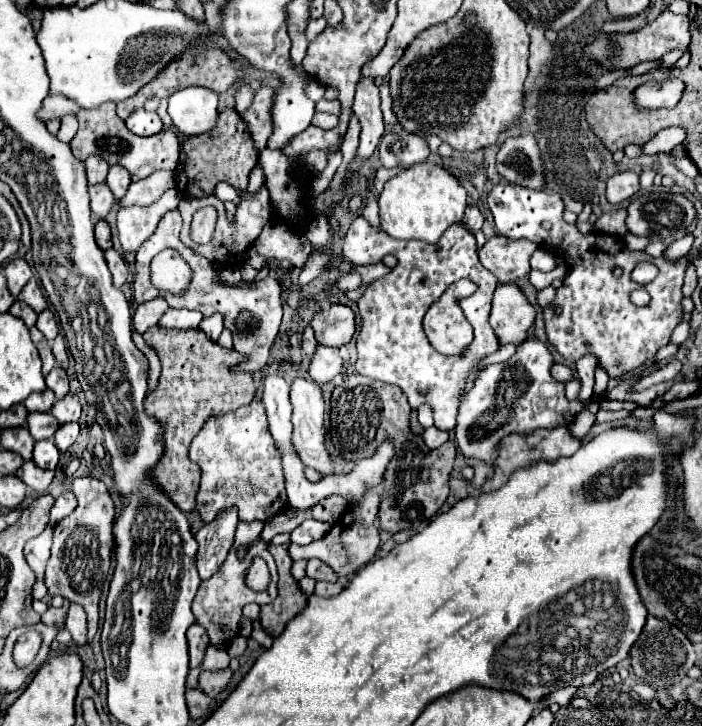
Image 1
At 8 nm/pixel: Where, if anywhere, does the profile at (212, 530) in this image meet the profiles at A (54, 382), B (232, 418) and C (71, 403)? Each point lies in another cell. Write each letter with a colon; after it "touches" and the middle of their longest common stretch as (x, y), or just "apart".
A: apart
B: touches (224, 511)
C: apart

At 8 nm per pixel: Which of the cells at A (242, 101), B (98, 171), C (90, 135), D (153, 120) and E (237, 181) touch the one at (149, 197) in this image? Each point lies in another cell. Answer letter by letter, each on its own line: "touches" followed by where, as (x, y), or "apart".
A: apart
B: apart
C: touches (152, 173)
D: apart
E: touches (175, 179)

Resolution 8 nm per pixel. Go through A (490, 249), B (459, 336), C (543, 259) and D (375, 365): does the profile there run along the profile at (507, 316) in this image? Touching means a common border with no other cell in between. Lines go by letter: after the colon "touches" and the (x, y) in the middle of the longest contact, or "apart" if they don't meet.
A: touches (507, 283)
B: apart
C: apart
D: touches (489, 316)

